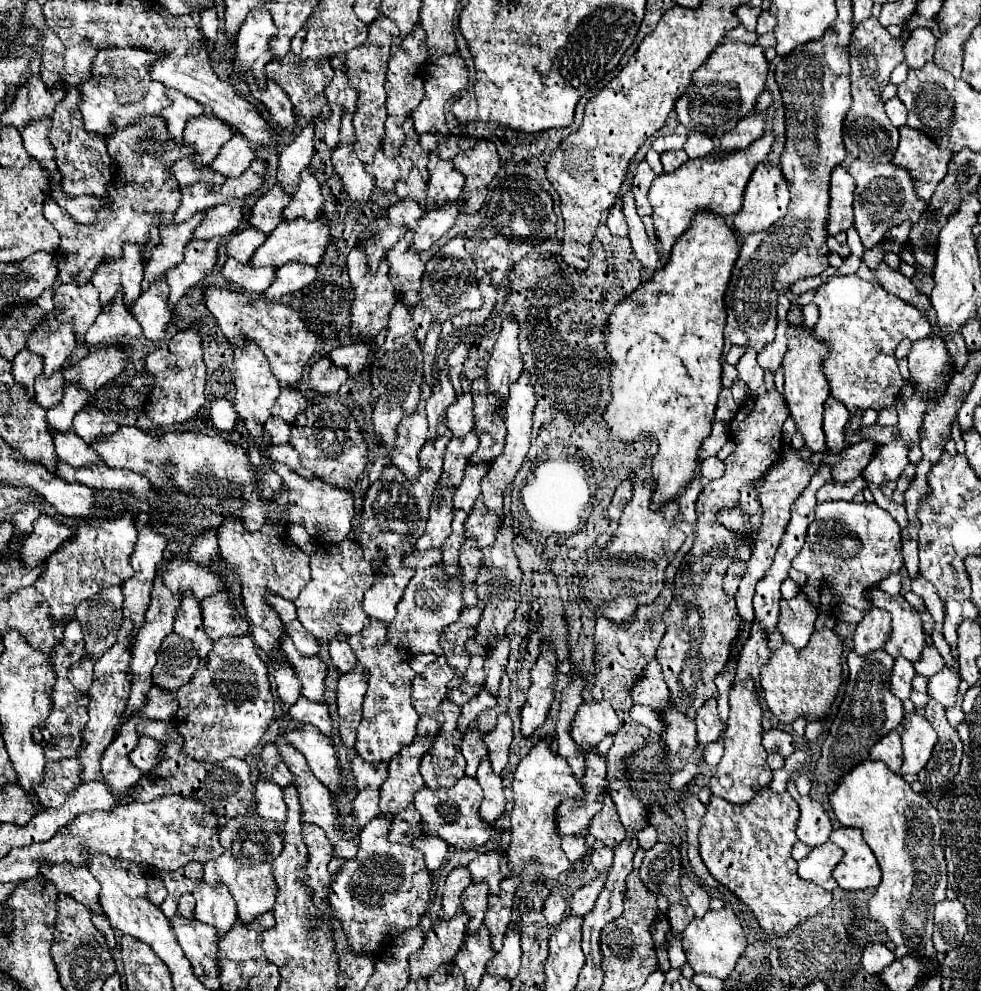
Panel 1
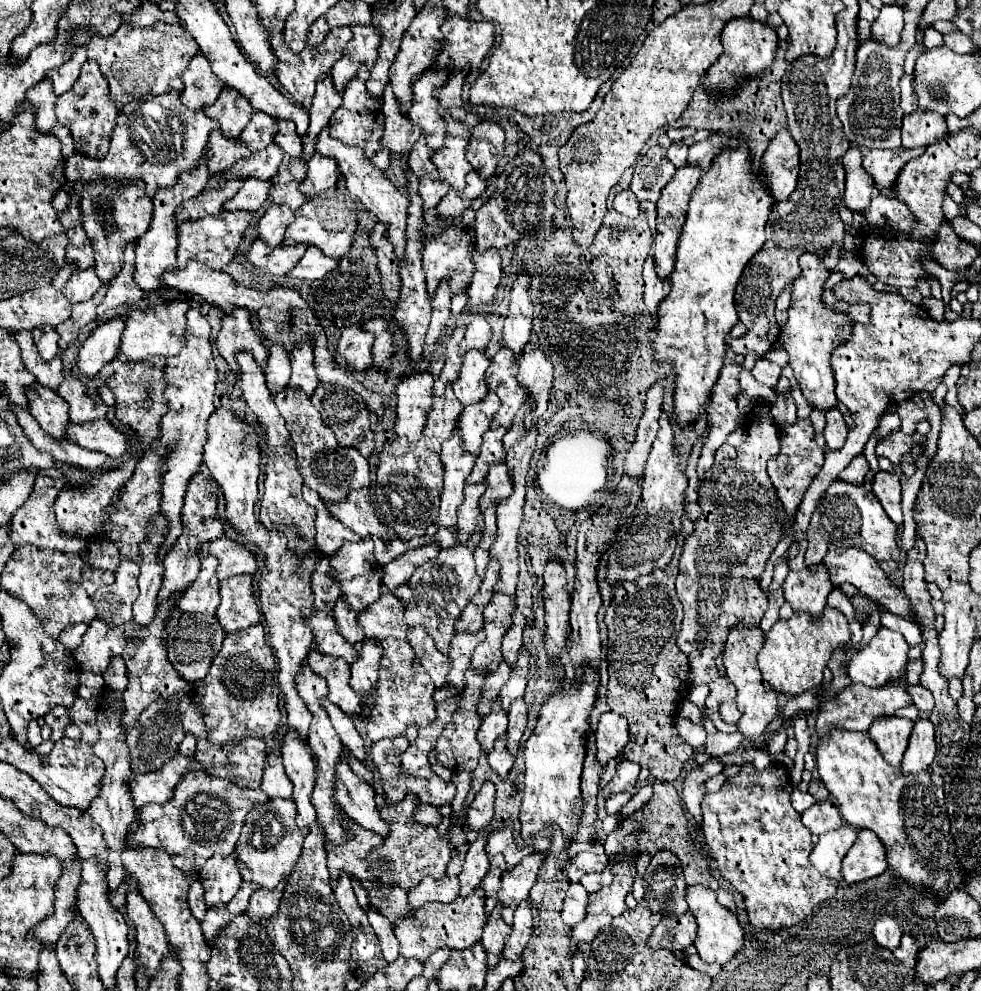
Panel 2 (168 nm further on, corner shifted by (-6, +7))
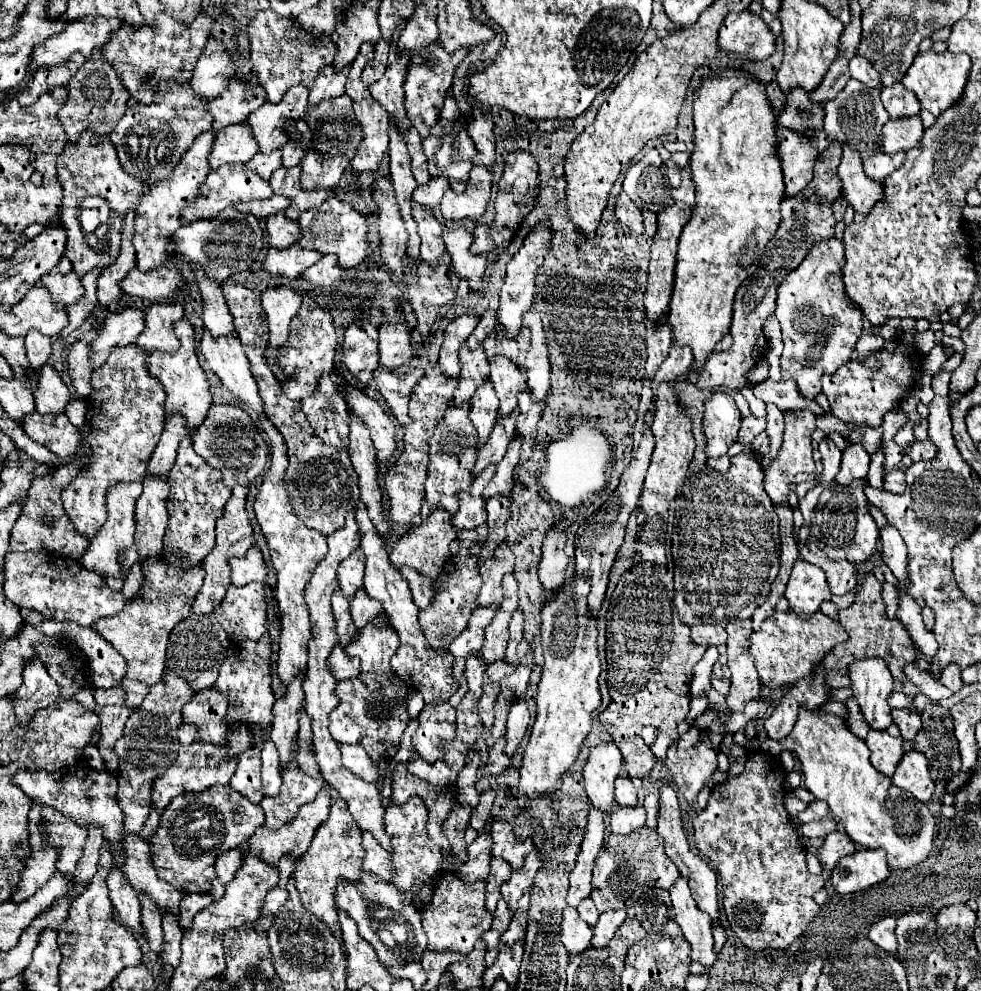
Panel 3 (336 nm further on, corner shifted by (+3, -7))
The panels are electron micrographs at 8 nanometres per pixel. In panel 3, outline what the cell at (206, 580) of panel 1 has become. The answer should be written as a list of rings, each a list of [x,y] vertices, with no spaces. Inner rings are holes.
[[[252,546],[244,558],[232,558],[232,584],[244,586],[248,582],[262,582],[266,578],[266,566],[258,546]]]

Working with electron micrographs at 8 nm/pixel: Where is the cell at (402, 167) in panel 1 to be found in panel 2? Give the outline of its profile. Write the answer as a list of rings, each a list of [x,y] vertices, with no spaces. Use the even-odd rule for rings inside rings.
[[[387,84],[383,92],[383,114],[385,114],[385,146],[395,154],[411,152],[421,128],[411,122],[403,112],[393,94],[393,88]]]

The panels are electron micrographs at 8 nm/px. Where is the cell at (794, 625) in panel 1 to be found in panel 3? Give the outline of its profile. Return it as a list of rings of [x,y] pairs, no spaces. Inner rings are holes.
[[[798,558],[794,562],[784,596],[790,604],[790,610],[798,614],[798,618],[808,618],[824,600],[830,600],[832,594],[828,590],[824,572],[814,564],[804,566],[804,560]]]

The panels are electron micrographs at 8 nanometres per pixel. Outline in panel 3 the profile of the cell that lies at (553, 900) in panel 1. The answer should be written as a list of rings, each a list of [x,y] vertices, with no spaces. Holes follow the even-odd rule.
[[[566,908],[560,924],[560,940],[570,954],[578,954],[590,946],[592,928],[578,916],[576,908]]]

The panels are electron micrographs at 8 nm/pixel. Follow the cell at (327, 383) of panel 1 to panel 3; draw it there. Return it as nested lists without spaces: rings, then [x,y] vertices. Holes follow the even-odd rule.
[[[354,322],[348,326],[342,344],[342,362],[346,370],[366,384],[378,366],[378,328],[370,322]]]

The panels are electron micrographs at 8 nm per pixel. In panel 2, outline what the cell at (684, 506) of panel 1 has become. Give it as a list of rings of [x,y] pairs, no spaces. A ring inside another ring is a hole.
[[[731,364],[723,366],[719,372],[719,378],[711,390],[709,404],[707,404],[707,424],[709,424],[709,434],[703,442],[703,450],[697,462],[697,474],[703,480],[705,472],[713,466],[713,456],[715,450],[725,442],[725,438],[735,432],[743,416],[737,408],[737,396],[741,392],[739,388],[739,370],[741,366]]]

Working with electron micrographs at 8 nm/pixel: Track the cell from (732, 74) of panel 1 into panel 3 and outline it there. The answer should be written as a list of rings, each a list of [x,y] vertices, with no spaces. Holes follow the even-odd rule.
[[[750,12],[728,14],[718,32],[718,46],[726,54],[746,54],[752,60],[766,60],[774,54],[776,36],[760,16]]]

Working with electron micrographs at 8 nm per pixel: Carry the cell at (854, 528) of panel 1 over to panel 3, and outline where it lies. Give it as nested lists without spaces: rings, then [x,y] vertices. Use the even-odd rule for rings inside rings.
[[[856,480],[850,486],[838,486],[836,482],[816,484],[798,502],[798,510],[804,516],[804,524],[798,530],[798,544],[816,542],[830,560],[848,560],[856,566],[866,564],[876,554],[880,528],[868,512],[862,480]]]

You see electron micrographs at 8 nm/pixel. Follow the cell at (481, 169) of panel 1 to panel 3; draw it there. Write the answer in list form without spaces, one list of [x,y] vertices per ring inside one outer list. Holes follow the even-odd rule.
[[[474,110],[470,122],[468,122],[468,134],[472,142],[476,144],[476,158],[474,166],[482,164],[492,168],[494,166],[494,132],[492,132],[492,118],[488,114],[482,114],[480,110]]]

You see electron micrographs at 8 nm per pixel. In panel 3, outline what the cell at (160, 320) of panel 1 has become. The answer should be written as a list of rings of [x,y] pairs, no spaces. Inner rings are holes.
[[[214,132],[200,134],[166,180],[156,182],[152,186],[144,186],[144,194],[136,208],[136,234],[132,240],[136,248],[136,268],[138,270],[148,272],[148,270],[164,266],[168,258],[170,234],[174,234],[180,228],[180,212],[188,206],[188,202],[194,202],[198,198],[200,186],[204,184],[204,178],[210,172],[208,152],[212,150],[212,142],[214,142]]]

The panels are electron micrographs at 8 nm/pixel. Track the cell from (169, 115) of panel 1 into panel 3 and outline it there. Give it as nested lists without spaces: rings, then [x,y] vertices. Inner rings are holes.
[[[210,38],[202,56],[198,58],[190,86],[204,102],[210,102],[212,98],[218,98],[226,90],[228,78],[234,72],[236,64],[230,58],[228,50],[224,48],[222,40]]]

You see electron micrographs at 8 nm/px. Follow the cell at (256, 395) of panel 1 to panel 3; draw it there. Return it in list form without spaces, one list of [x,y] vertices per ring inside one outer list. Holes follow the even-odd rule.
[[[194,268],[194,272],[196,272],[196,282],[198,282],[198,288],[202,294],[202,302],[204,302],[204,312],[202,312],[204,326],[210,330],[210,334],[214,338],[236,334],[232,314],[226,306],[220,284],[210,280],[200,268]]]

